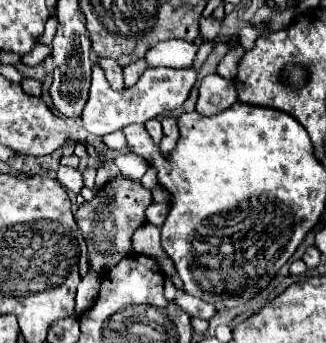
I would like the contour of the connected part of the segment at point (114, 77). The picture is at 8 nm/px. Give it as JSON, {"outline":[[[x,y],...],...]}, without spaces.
{"outline":[[[96,58],[96,64],[104,70],[106,80],[114,90],[124,90],[124,80],[122,80],[122,68],[116,64],[112,58]]]}

